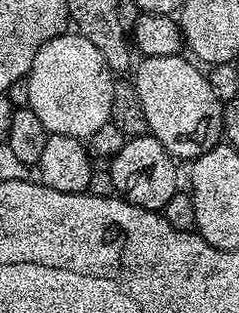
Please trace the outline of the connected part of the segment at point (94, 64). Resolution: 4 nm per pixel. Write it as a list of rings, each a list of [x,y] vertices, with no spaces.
[[[64,33],[54,37],[40,47],[33,59],[31,69],[26,77],[29,87],[29,105],[37,119],[44,124],[48,134],[69,135],[85,141],[98,128],[110,122],[112,111],[112,87],[114,74],[105,63],[97,47],[78,33]]]

